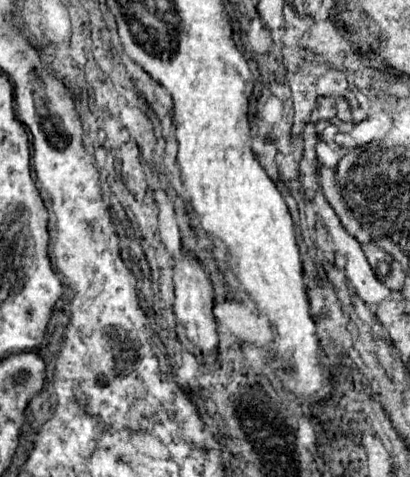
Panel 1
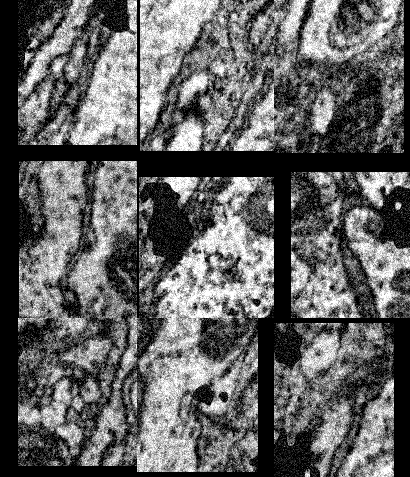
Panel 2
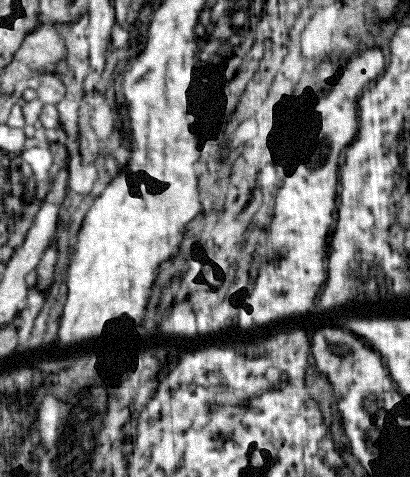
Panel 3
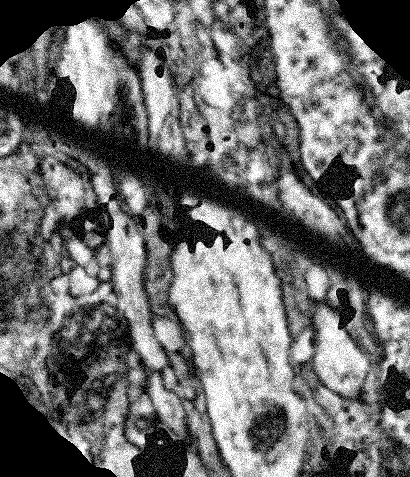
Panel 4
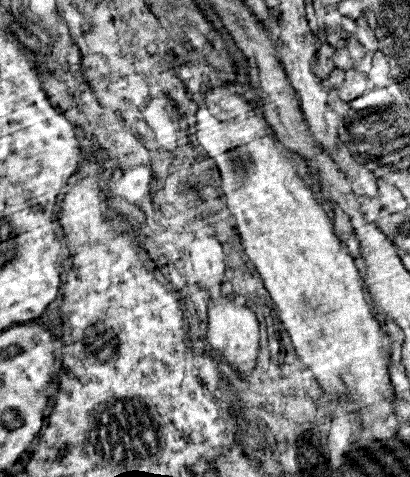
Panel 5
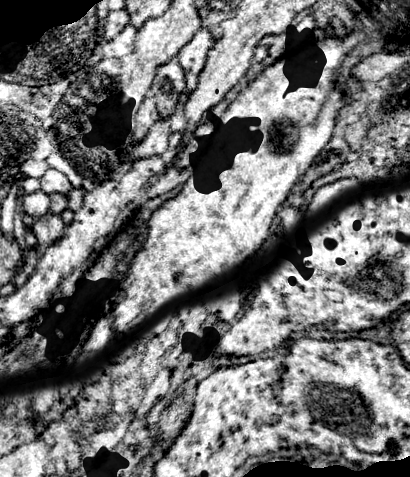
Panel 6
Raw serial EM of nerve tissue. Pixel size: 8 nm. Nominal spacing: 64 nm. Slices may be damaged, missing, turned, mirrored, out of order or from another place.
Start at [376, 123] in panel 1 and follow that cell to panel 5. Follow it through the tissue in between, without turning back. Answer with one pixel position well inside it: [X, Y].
[354, 85]

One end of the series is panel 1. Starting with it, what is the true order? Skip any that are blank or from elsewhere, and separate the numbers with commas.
1, 3, 2, 4, 6, 5

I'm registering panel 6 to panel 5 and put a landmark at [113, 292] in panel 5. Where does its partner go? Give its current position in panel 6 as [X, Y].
[334, 283]

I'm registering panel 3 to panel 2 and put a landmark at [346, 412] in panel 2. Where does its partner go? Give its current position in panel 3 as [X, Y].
[345, 110]

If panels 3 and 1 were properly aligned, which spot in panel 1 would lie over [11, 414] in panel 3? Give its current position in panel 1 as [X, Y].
[343, 442]

